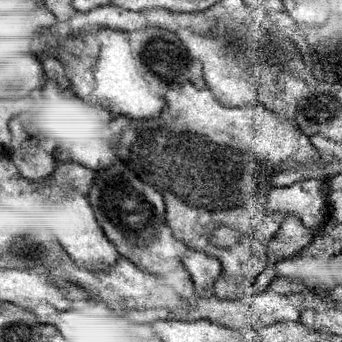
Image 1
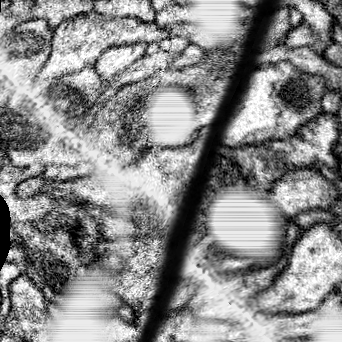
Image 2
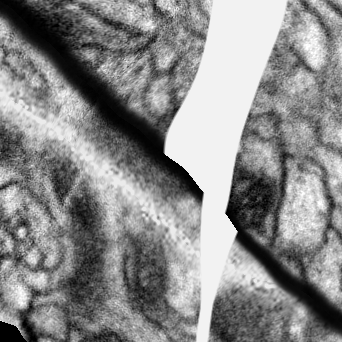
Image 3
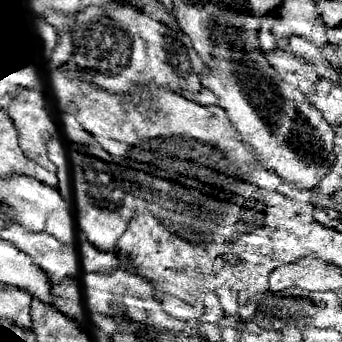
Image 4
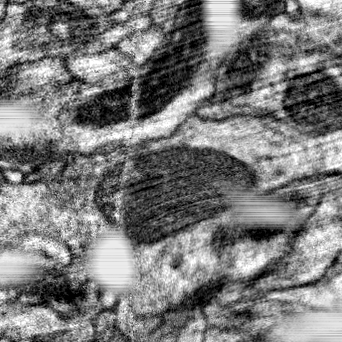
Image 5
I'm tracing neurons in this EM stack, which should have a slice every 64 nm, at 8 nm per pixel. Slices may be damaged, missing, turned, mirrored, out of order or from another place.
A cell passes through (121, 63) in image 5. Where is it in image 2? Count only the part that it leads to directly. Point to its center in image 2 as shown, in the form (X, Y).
(110, 62)

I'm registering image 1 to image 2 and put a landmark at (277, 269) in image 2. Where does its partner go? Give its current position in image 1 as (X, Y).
(102, 221)

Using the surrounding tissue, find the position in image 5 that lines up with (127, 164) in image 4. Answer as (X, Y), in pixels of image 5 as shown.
(252, 191)

